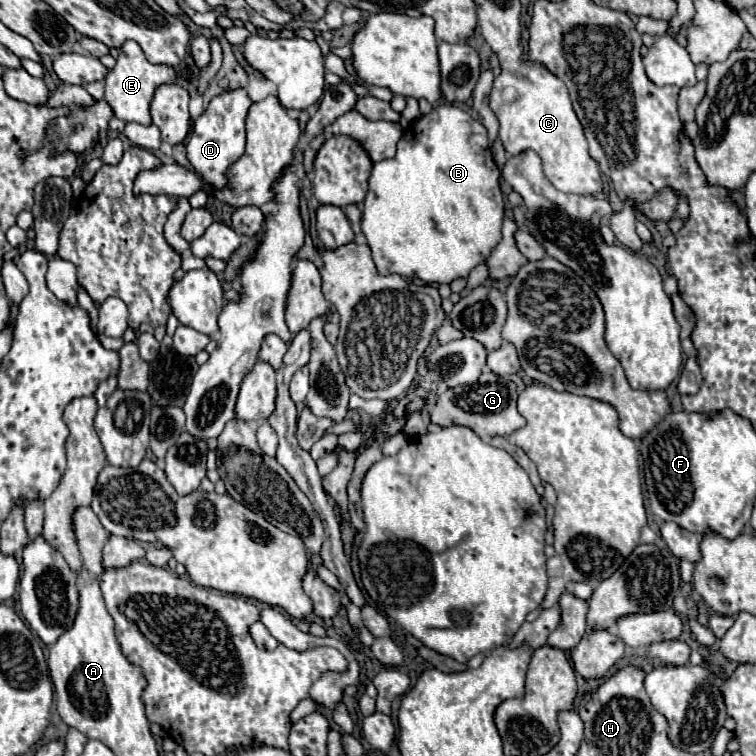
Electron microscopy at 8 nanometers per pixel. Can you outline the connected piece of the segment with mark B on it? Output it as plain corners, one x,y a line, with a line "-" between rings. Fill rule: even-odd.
443,103
429,115
415,121
399,139
395,157
373,163
369,177
361,231
367,237
367,245
371,247
379,273
397,273
401,277
421,279
435,285
451,283
459,277
467,279
469,273
483,263
501,241
505,197
499,177
501,171
493,161
487,129
461,107

